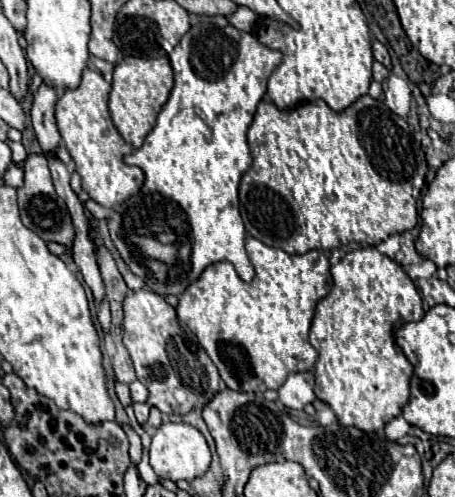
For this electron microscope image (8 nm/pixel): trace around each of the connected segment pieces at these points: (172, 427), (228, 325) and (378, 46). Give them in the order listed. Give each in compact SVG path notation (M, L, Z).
M163 423L151 439L149 459L151 459L153 471L161 479L171 479L171 481L187 479L187 481L191 481L207 471L207 467L211 463L211 451L207 447L205 437L195 427L185 425L185 423Z
M247 237L247 255L255 269L255 279L243 283L235 273L233 265L227 261L209 265L203 275L187 287L187 291L179 297L177 317L183 321L201 347L209 353L213 363L217 365L221 379L233 391L265 391L265 389L279 389L287 375L291 373L305 373L313 369L317 361L317 351L307 341L311 319L315 315L315 305L327 297L331 291L331 265L325 253L321 251L307 251L305 255L289 255L281 249L267 247L261 241Z
M373 39L373 57L383 63L387 69L391 69L391 59L389 59L389 51L385 49L383 43L379 43L377 39Z

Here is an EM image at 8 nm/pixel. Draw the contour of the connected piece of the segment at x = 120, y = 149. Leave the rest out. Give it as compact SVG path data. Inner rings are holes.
M85 69L83 79L75 89L67 89L63 97L57 99L55 117L61 139L77 165L77 173L81 175L81 185L89 193L93 201L103 207L113 207L123 203L127 197L137 193L143 185L143 171L139 167L131 167L123 163L123 157L133 151L131 145L123 141L119 131L115 129L107 101L109 101L111 85L103 79L103 75L95 69Z

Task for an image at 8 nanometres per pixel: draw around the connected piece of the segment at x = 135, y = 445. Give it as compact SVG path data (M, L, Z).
M123 425L123 429L125 429L125 433L127 433L129 441L131 441L131 449L129 449L129 453L133 455L131 459L133 459L133 461L139 461L137 455L141 455L141 439L139 439L139 435L135 433L135 429L133 429L131 425Z

